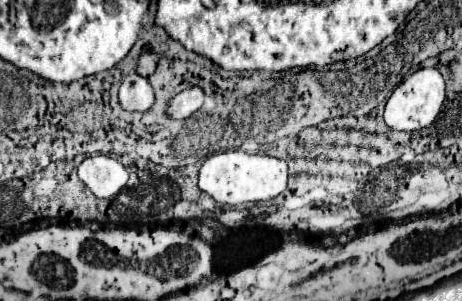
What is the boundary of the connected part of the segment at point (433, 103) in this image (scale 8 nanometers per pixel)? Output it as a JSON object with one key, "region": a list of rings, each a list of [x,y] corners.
{"region":[[[419,69],[409,75],[387,99],[385,105],[385,123],[397,131],[417,131],[429,127],[439,115],[445,101],[445,81],[439,69]]]}

